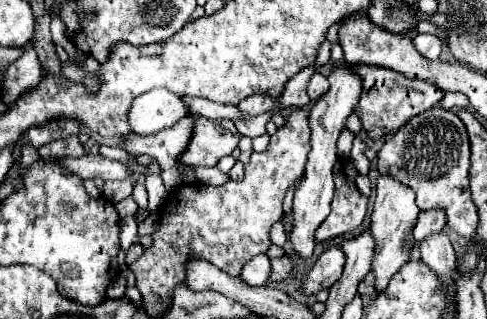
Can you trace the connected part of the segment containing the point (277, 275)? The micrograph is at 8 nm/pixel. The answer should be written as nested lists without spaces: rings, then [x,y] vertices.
[[[281,257],[281,259],[273,259],[271,261],[271,275],[269,275],[269,281],[273,283],[279,283],[283,281],[291,271],[291,261],[287,257]]]

